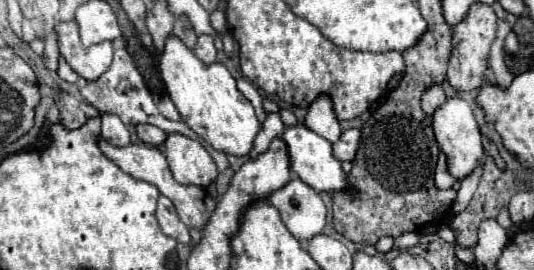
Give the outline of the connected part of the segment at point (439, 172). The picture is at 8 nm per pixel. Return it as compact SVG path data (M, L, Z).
M440 154L438 156L438 164L436 164L436 172L434 172L434 184L438 188L450 188L456 182L456 178L450 176L448 166L446 166L446 156Z

